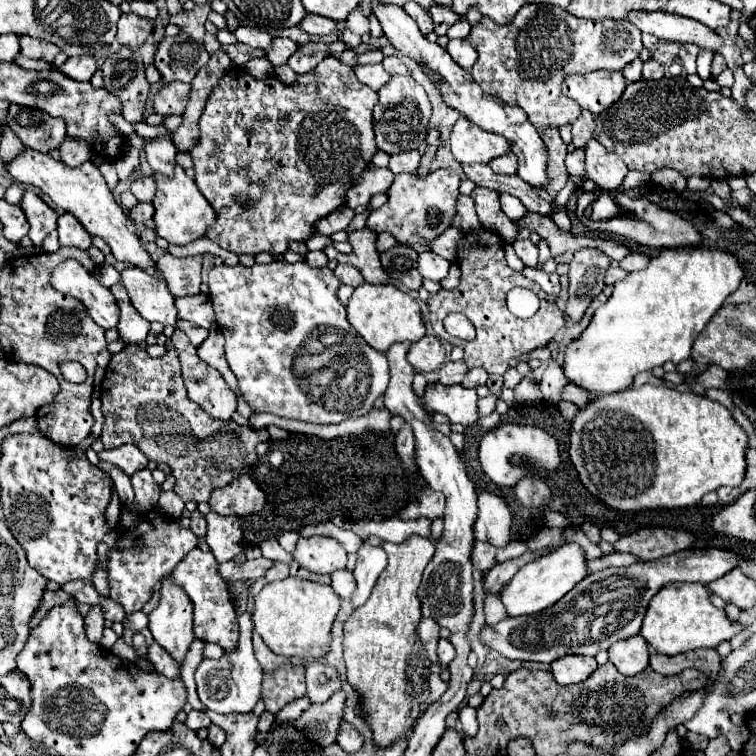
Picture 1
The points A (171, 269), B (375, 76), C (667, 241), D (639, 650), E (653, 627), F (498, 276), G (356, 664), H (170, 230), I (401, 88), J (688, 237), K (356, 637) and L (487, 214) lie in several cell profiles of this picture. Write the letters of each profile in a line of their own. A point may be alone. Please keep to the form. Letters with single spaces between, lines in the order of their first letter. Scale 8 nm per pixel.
A
B
C J
D
E
F
G K
H
I
L

